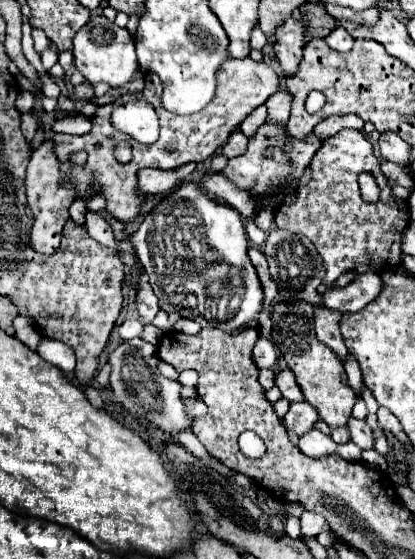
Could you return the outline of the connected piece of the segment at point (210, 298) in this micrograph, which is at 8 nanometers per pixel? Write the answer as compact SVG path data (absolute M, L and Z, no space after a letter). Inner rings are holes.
M184 182L166 194L158 206L146 214L130 242L138 250L138 258L150 276L152 290L160 300L160 310L168 314L178 312L202 328L218 326L224 332L258 318L264 294L248 258L242 218L226 202L210 198L200 184ZM204 276L208 276L206 284L200 280Z

